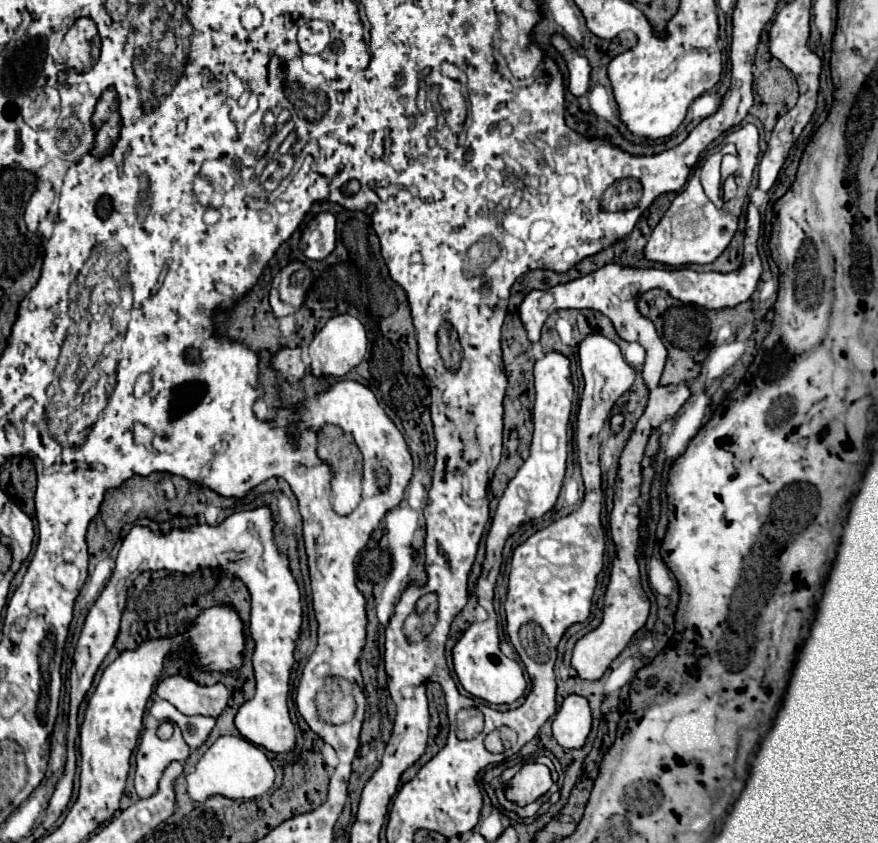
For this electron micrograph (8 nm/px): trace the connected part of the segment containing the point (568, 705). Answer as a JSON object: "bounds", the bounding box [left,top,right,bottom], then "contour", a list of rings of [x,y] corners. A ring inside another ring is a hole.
{"bounds":[553,693,591,749],"contour":[[[575,693],[565,697],[553,721],[553,737],[559,741],[563,749],[577,749],[583,747],[589,731],[591,731],[589,701]]]}

